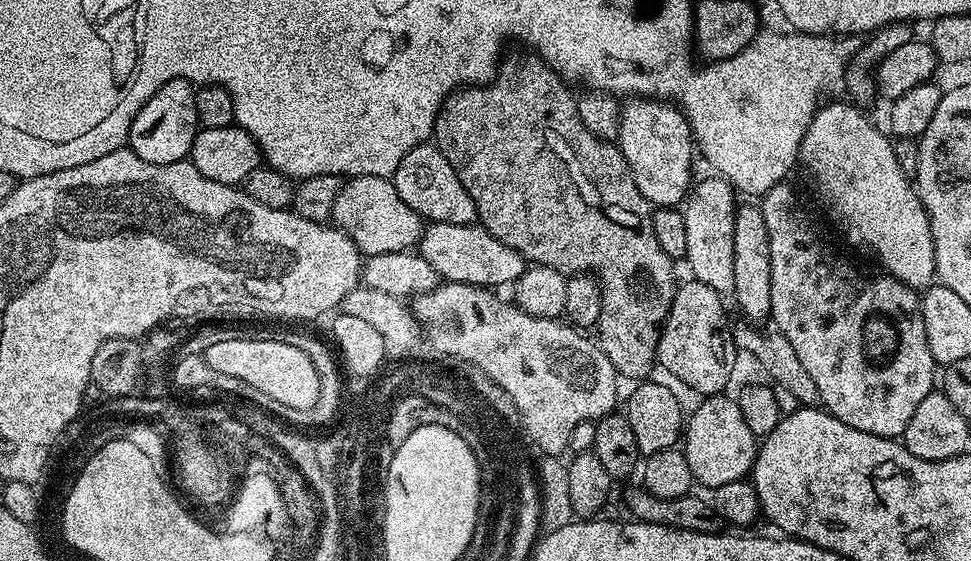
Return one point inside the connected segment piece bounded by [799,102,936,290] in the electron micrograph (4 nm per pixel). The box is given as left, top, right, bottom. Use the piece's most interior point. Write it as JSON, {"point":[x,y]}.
{"point":[873,202]}

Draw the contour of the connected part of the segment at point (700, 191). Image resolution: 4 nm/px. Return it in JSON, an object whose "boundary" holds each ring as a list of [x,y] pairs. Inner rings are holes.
{"boundary":[[[712,174],[709,180],[693,183],[683,205],[686,222],[686,265],[691,279],[706,282],[710,290],[731,293],[734,286],[734,218],[738,196],[727,180]]]}

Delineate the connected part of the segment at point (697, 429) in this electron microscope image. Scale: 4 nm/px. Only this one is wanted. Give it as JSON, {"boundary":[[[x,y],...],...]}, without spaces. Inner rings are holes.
{"boundary":[[[728,394],[703,397],[686,420],[682,433],[682,451],[697,485],[705,484],[709,490],[726,486],[735,480],[743,480],[752,471],[756,460],[758,437],[746,426],[742,410]]]}

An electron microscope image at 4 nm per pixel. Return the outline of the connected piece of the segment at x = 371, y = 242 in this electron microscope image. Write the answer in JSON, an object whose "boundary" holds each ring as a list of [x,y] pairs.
{"boundary":[[[354,176],[343,181],[332,207],[331,223],[345,232],[365,257],[415,249],[424,235],[425,221],[402,198],[386,176]]]}

